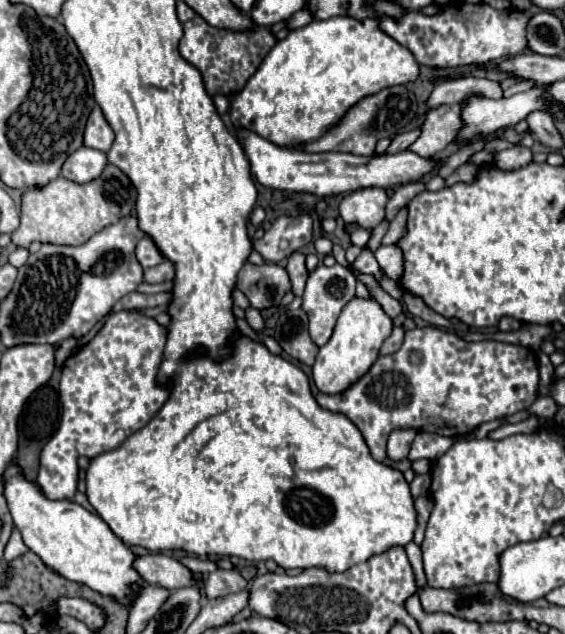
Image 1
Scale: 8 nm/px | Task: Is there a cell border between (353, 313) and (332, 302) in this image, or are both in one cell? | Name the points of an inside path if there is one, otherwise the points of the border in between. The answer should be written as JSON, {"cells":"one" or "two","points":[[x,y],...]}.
{"cells":"two","points":[[319,347],[324,346],[330,340],[342,310],[348,302],[357,297]]}

